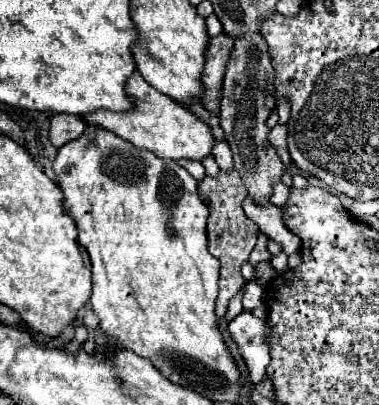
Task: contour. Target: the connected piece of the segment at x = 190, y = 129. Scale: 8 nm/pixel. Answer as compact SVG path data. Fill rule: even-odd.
M137 71L125 83L125 91L133 99L131 111L91 111L91 115L83 115L85 123L103 127L119 135L121 139L127 139L135 147L153 151L163 159L201 161L203 157L211 155L215 137L211 129L201 119L197 119L189 109L175 103L171 97L155 91L155 87L151 87Z

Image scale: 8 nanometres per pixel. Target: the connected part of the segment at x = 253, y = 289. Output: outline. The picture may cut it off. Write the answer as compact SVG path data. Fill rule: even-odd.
M249 281L245 285L245 291L243 291L243 311L253 311L255 307L259 307L263 303L263 295L265 295L265 289L253 281Z

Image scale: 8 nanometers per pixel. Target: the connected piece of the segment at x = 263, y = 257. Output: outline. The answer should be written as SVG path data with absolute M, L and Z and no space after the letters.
M259 230L257 243L255 248L250 254L249 262L252 265L256 265L262 261L266 261L270 259L271 259L271 254L267 249L267 237L261 230Z

